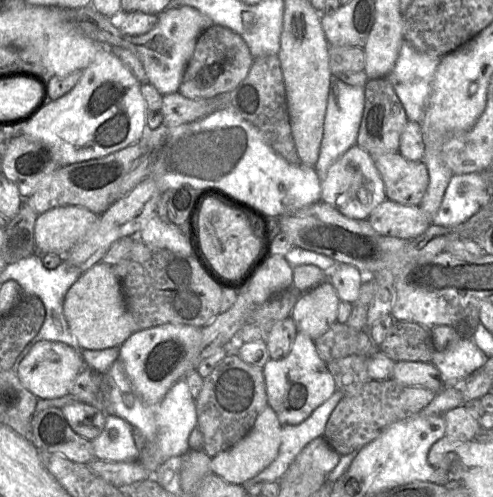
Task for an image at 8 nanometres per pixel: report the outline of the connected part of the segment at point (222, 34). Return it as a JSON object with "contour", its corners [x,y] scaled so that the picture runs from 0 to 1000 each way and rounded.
{"contour":[[[428,50],[402,74],[359,185],[383,199],[426,199],[467,185],[499,157],[513,121],[487,70],[458,54]]]}

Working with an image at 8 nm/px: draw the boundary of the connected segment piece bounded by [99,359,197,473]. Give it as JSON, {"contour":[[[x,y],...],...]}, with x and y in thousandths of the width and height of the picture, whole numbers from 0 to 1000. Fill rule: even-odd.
{"contour":[[[241,722],[215,748],[201,753],[203,787],[213,815],[209,827],[215,835],[252,843],[292,877],[298,891],[286,907],[282,926],[306,952],[341,922],[369,918],[383,905],[381,881],[400,857],[400,829],[396,805],[387,799],[373,763],[357,767],[325,809],[300,815],[274,789]]]}

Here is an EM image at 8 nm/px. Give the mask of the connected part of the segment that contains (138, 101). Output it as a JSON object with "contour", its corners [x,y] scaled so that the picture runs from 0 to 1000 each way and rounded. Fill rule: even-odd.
{"contour":[[[209,93],[183,131],[164,143],[158,167],[142,185],[112,203],[99,203],[61,243],[37,258],[45,272],[97,294],[122,334],[209,318],[286,282],[296,258],[296,205],[284,175],[286,167],[241,115],[221,95]]]}

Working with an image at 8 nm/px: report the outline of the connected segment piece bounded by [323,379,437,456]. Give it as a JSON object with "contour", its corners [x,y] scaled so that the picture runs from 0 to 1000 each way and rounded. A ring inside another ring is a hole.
{"contour":[[[795,763],[753,765],[724,793],[698,799],[686,811],[661,851],[655,879],[690,918],[710,913],[757,887],[791,853],[856,829],[878,807],[884,795],[886,789],[866,781],[813,775]]]}

